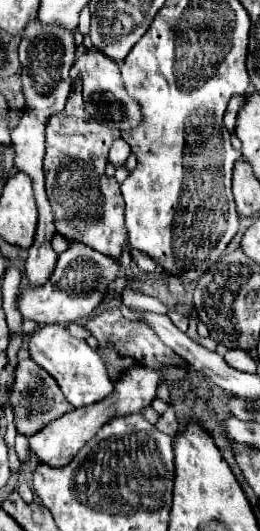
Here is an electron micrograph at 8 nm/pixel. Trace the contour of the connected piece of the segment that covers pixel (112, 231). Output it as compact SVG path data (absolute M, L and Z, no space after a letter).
M76 79L71 87L66 104L66 110L60 114L54 114L48 118L46 126L46 156L44 156L44 172L46 172L46 194L56 218L56 232L62 234L68 244L86 244L94 250L118 260L128 246L128 232L124 226L124 200L120 194L120 186L114 178L108 178L104 174L104 166L108 162L108 150L110 144L120 138L118 130L100 126L85 110L82 95L82 82Z

